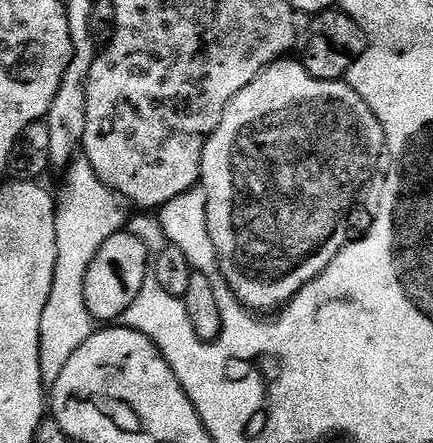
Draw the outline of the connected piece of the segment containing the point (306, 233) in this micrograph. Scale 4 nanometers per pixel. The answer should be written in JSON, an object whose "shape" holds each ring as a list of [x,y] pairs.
{"shape":[[[279,60],[271,66],[259,72],[256,80],[248,84],[228,104],[224,116],[220,120],[214,133],[205,139],[206,147],[202,157],[202,177],[201,185],[208,196],[208,236],[212,236],[212,244],[216,244],[216,256],[222,269],[222,275],[230,291],[241,300],[242,305],[247,310],[255,312],[277,312],[291,302],[299,292],[316,276],[332,264],[332,260],[351,241],[354,229],[362,222],[362,193],[369,186],[374,178],[374,172],[386,152],[386,131],[382,129],[382,124],[378,115],[374,114],[368,104],[354,89],[345,81],[329,82],[314,78],[301,61],[286,62],[290,60]]]}

